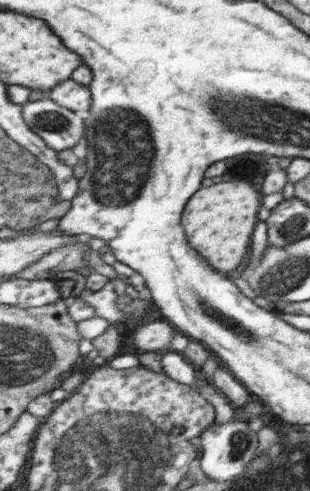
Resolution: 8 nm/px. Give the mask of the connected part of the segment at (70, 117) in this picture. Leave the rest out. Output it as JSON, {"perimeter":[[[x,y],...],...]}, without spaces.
{"perimeter":[[[52,98],[28,101],[23,105],[24,120],[56,151],[76,147],[86,134],[85,120],[78,113],[57,104]]]}

